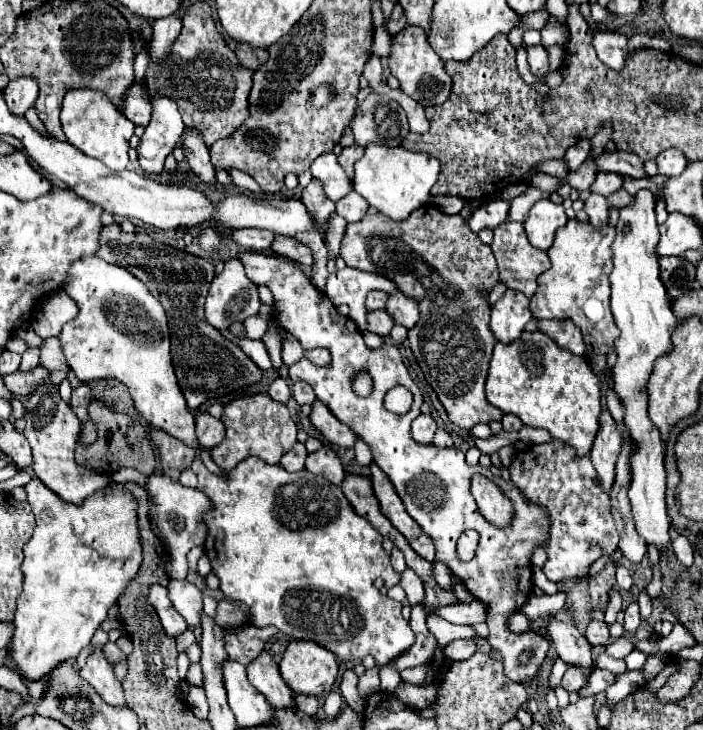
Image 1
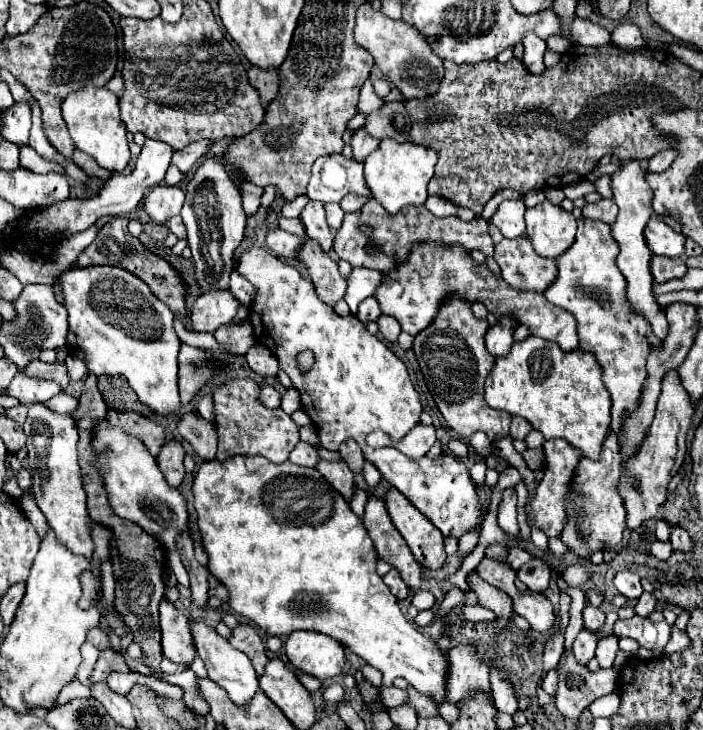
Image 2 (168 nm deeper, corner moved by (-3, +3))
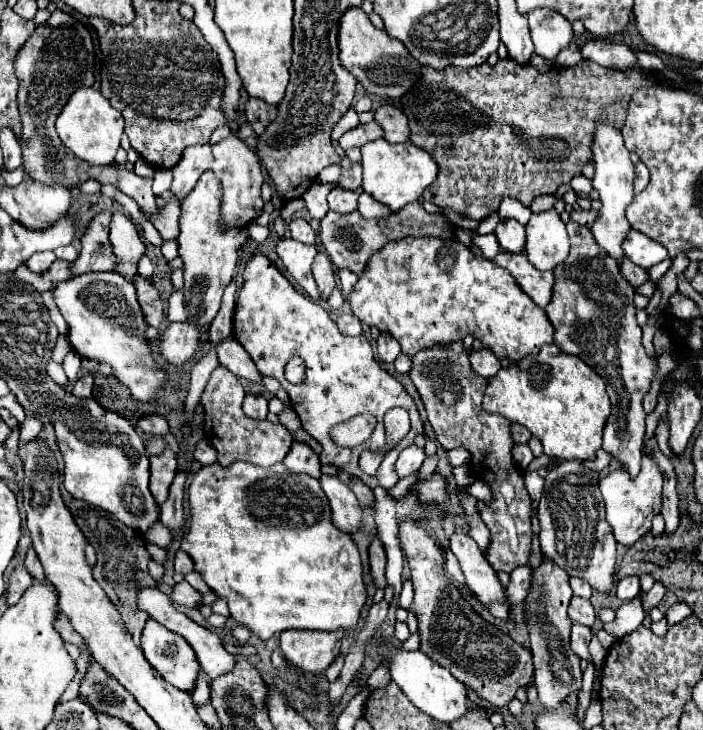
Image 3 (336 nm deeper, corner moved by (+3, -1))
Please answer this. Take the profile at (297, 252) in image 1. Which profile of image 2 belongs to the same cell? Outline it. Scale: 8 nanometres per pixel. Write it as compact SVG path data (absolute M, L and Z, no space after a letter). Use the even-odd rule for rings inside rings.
M307 240L299 250L295 252L297 260L305 262L305 268L311 276L311 282L315 284L315 290L319 298L325 304L335 304L345 294L345 278L337 270L337 262L321 250L321 246L315 240Z

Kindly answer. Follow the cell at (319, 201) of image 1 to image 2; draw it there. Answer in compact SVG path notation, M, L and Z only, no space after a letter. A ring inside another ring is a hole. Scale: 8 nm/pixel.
M309 200L309 204L301 212L301 220L307 228L307 236L317 240L325 252L331 252L333 248L333 232L327 226L325 220L325 204Z

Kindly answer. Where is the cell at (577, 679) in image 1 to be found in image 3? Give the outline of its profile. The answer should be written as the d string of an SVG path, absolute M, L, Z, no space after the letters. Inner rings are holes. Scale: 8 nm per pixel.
M573 624L571 628L571 648L575 650L575 654L581 654L581 658L589 660L589 640L591 640L591 628L581 626L581 624Z

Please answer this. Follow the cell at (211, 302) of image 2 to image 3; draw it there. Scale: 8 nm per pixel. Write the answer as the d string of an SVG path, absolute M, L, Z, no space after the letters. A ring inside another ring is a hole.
M169 324L159 338L159 354L175 368L187 362L195 348L201 330L195 324Z

